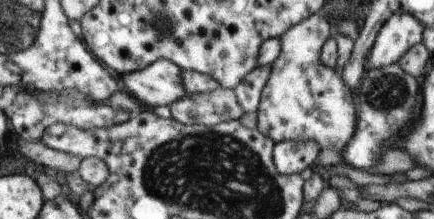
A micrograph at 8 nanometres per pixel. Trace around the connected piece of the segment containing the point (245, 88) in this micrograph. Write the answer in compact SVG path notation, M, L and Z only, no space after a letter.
M270 65L257 66L244 77L244 80L236 88L233 88L236 100L238 100L244 113L257 110L262 90L270 78L270 67Z

